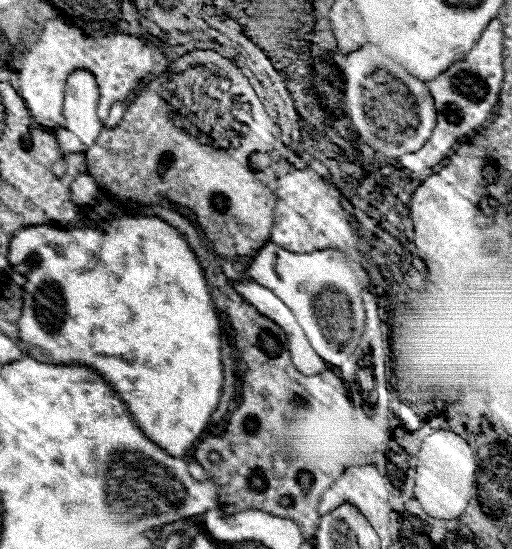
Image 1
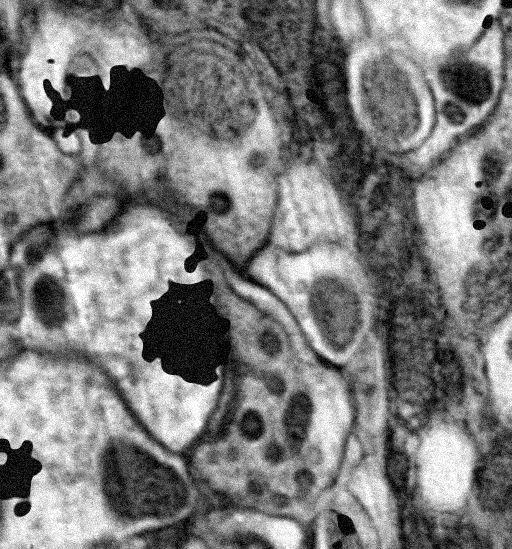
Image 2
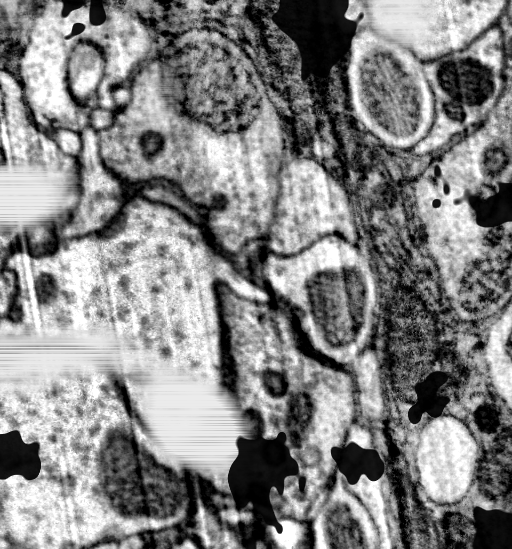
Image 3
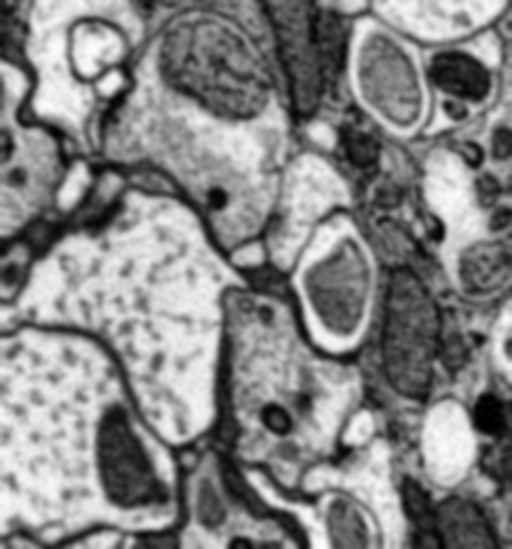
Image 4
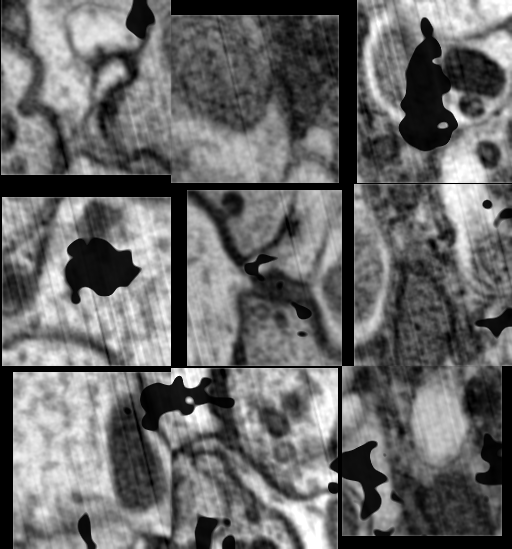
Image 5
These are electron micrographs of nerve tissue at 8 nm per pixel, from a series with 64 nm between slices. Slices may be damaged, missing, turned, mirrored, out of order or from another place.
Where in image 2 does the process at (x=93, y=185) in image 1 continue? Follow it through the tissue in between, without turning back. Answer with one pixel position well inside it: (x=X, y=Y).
(x=75, y=197)

